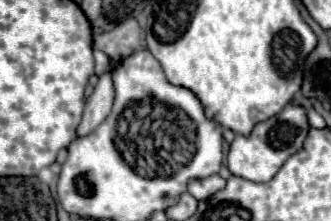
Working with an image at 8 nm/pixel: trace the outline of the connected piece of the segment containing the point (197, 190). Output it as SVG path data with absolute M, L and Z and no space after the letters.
M210 175L206 179L194 179L190 181L188 193L194 195L198 201L204 201L208 197L212 197L216 191L220 191L226 185L226 181L220 175Z

